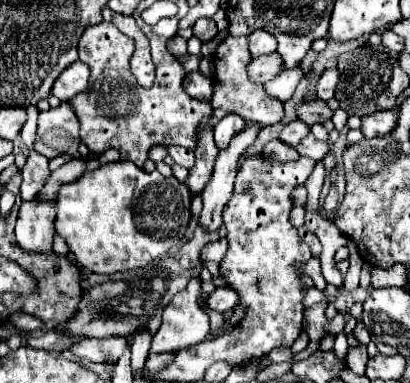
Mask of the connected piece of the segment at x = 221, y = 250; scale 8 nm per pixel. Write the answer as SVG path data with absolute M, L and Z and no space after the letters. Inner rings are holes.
M216 240L216 242L206 244L204 250L202 250L202 254L200 254L204 266L210 270L210 274L214 278L220 276L220 262L222 262L226 250L228 250L228 242L226 240Z

